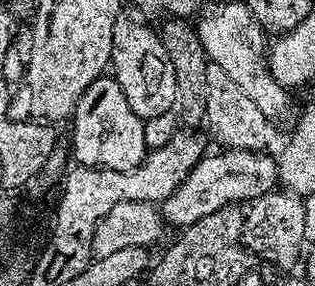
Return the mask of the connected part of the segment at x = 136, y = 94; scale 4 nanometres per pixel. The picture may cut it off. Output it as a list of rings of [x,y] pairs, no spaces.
[[[120,16],[115,23],[110,59],[112,76],[120,83],[124,99],[128,99],[128,107],[132,107],[138,117],[145,119],[169,113],[175,108],[176,71],[172,71],[168,51],[164,51],[162,38],[155,30],[153,33],[148,26],[138,21],[129,21],[126,17]]]

